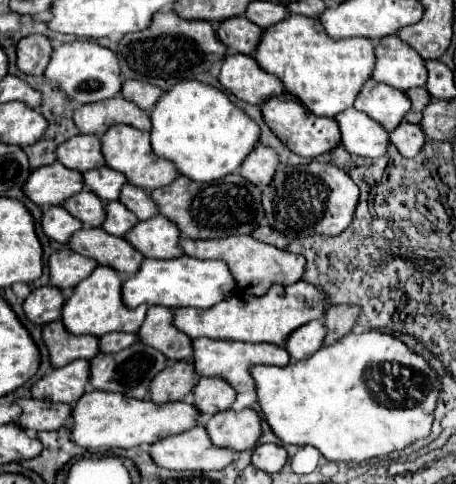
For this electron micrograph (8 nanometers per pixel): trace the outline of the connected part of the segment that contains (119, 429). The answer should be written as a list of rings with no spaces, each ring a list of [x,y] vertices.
[[[86,390],[72,408],[72,430],[70,440],[82,448],[132,448],[150,446],[164,436],[186,432],[194,428],[200,412],[186,402],[154,404],[150,400],[136,400],[120,396],[120,392],[96,392]]]

